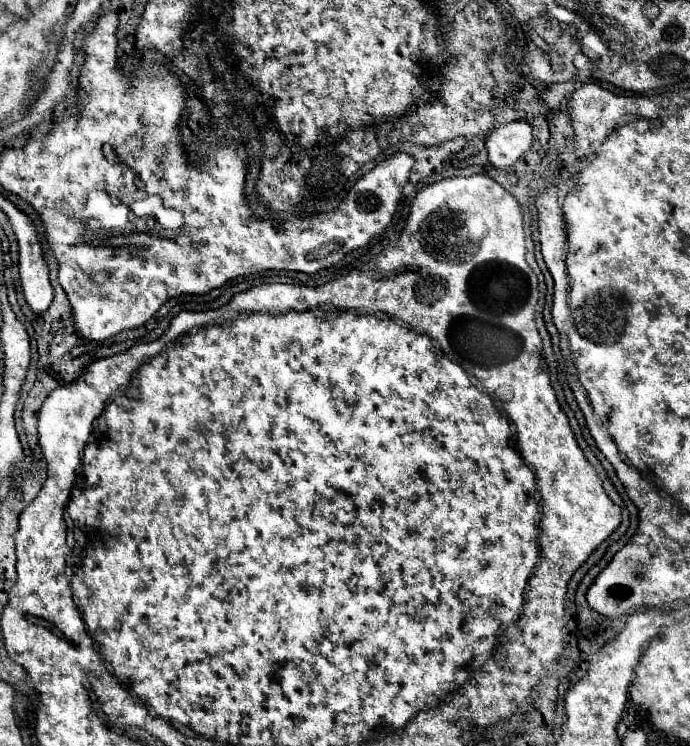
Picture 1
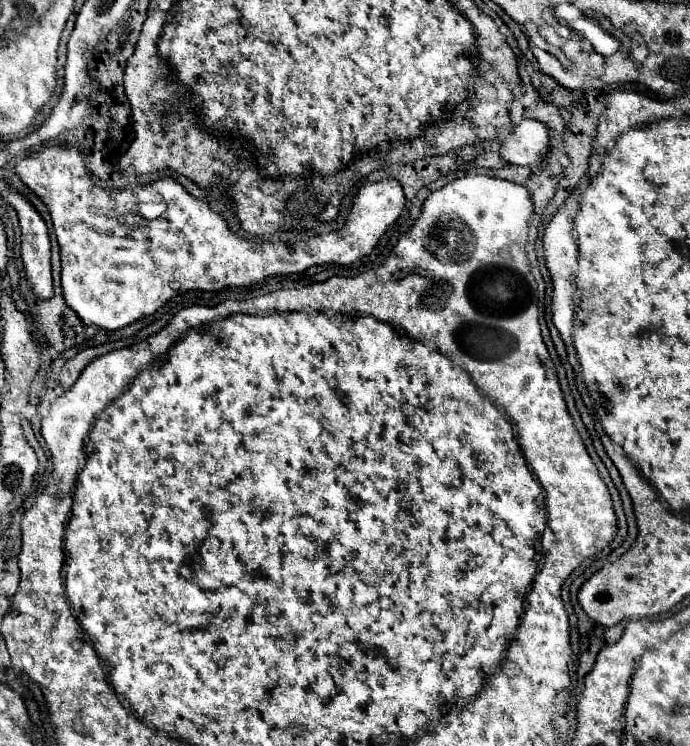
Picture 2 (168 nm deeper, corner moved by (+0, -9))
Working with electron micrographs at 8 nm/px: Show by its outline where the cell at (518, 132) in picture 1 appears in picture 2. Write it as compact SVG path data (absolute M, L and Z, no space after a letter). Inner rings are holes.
M523 120L503 142L501 154L509 164L537 164L549 146L549 128L539 120Z

